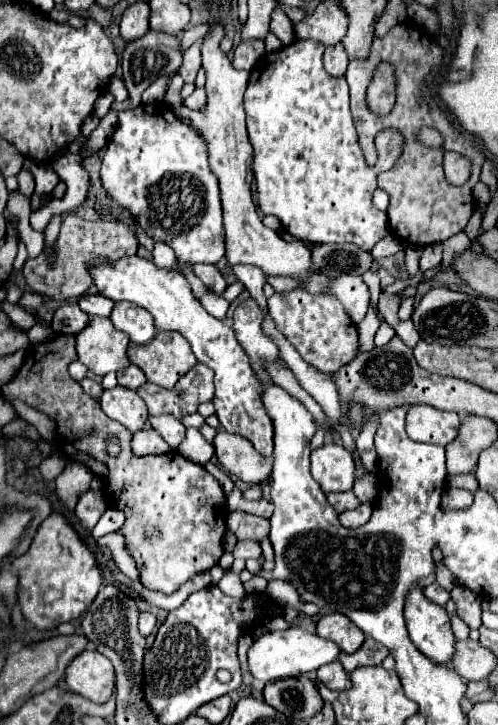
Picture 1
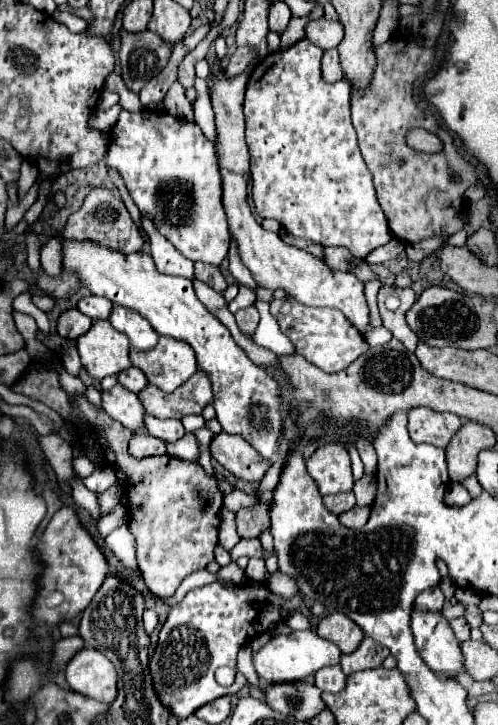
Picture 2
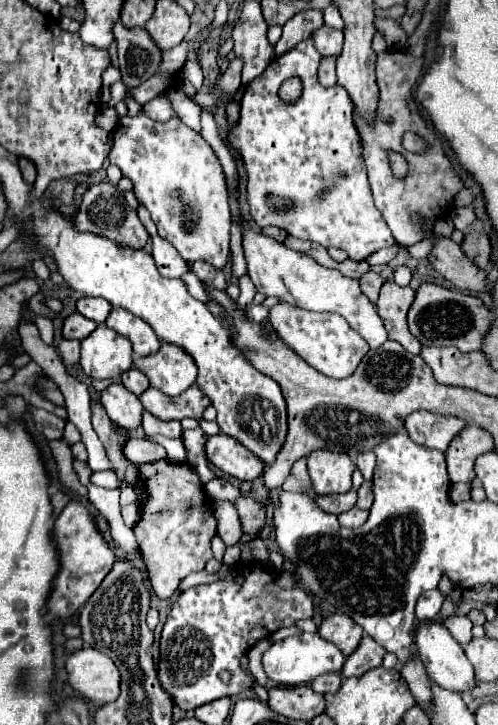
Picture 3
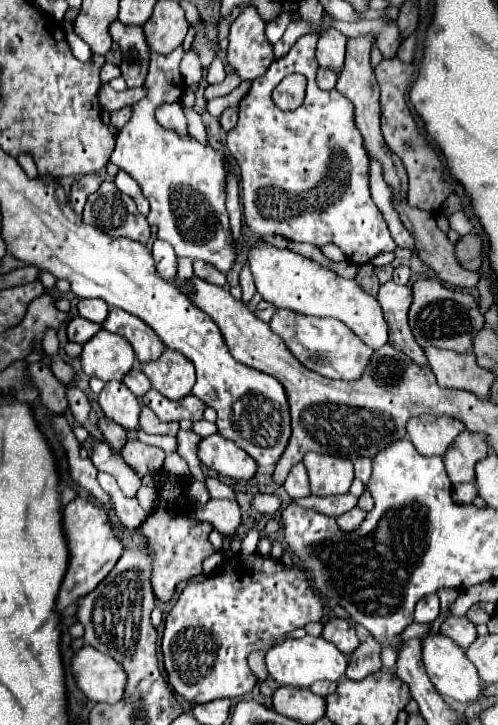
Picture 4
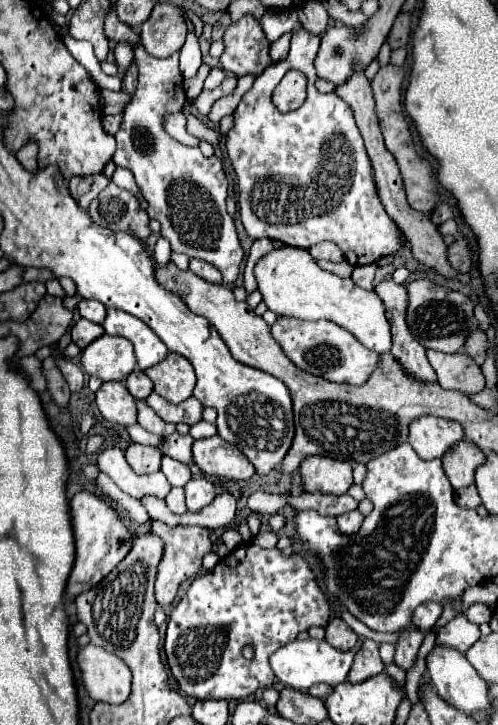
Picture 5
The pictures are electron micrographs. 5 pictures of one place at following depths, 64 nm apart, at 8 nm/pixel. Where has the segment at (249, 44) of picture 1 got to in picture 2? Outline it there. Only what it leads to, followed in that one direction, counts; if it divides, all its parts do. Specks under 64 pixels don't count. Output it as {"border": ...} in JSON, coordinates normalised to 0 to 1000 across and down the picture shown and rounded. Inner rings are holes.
{"border":[[[474,66],[474,72],[466,74],[458,91],[454,91],[454,105],[470,108],[478,102],[490,99],[490,94],[514,80],[514,74],[506,72],[506,66]]]}

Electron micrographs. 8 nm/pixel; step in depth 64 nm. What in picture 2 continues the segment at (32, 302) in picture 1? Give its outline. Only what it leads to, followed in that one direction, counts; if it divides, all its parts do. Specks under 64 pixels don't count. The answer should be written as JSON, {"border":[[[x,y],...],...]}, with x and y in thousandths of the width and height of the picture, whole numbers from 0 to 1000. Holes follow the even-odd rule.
{"border":[[[86,406],[66,407],[64,417],[88,430],[104,428],[110,422],[110,412],[96,407],[86,407]]]}

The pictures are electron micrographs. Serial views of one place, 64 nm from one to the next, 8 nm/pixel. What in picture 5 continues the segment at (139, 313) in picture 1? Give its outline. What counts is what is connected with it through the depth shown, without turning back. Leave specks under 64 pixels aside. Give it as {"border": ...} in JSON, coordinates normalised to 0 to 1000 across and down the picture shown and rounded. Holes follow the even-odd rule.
{"border":[[[217,426],[205,450],[213,461],[245,463],[265,472],[281,510],[313,505],[337,491],[333,474],[273,436],[257,436],[245,428]]]}

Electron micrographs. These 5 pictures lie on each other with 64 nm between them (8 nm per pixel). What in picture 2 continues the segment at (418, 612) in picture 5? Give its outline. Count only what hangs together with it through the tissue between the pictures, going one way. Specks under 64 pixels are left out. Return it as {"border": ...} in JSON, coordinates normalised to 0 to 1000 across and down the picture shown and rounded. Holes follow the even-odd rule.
{"border":[[[871,808],[871,811],[859,811],[859,814],[851,814],[851,817],[839,819],[831,839],[835,841],[855,841],[855,844],[859,841],[884,844],[888,836],[892,836],[892,819],[888,819],[888,814],[880,808]]]}

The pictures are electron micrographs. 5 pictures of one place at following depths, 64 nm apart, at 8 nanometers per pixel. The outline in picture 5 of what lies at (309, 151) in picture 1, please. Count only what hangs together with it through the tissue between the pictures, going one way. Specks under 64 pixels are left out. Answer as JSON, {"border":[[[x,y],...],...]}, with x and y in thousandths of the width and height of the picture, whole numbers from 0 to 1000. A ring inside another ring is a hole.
{"border":[[[610,39],[586,47],[582,74],[574,83],[542,88],[530,102],[522,102],[498,124],[482,143],[474,146],[466,163],[470,171],[454,185],[454,207],[466,223],[466,232],[478,246],[478,292],[494,320],[518,331],[558,331],[574,339],[590,342],[622,342],[639,334],[663,331],[691,348],[691,356],[707,367],[751,364],[767,353],[795,350],[807,337],[803,314],[783,303],[775,290],[767,287],[755,270],[755,254],[747,246],[747,229],[735,215],[735,204],[727,199],[727,188],[715,177],[707,149],[675,130],[643,130],[631,121],[631,80],[643,63],[643,52]],[[578,97],[602,97],[618,108],[618,132],[610,146],[590,154],[566,157],[546,143],[546,127],[558,119],[558,108],[566,108]],[[667,193],[667,210],[651,210],[651,199]]]}

